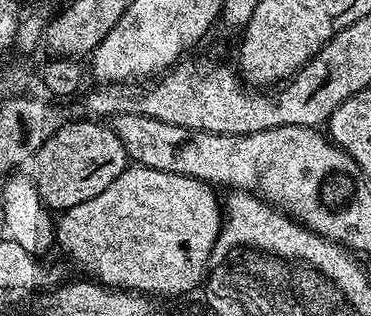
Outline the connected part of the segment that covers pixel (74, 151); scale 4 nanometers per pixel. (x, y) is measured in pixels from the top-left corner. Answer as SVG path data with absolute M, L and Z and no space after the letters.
M72 120L49 136L49 140L45 140L35 153L33 179L47 208L51 212L62 212L105 192L105 188L109 188L109 184L113 184L128 165L125 144L117 140L110 125L99 120Z

